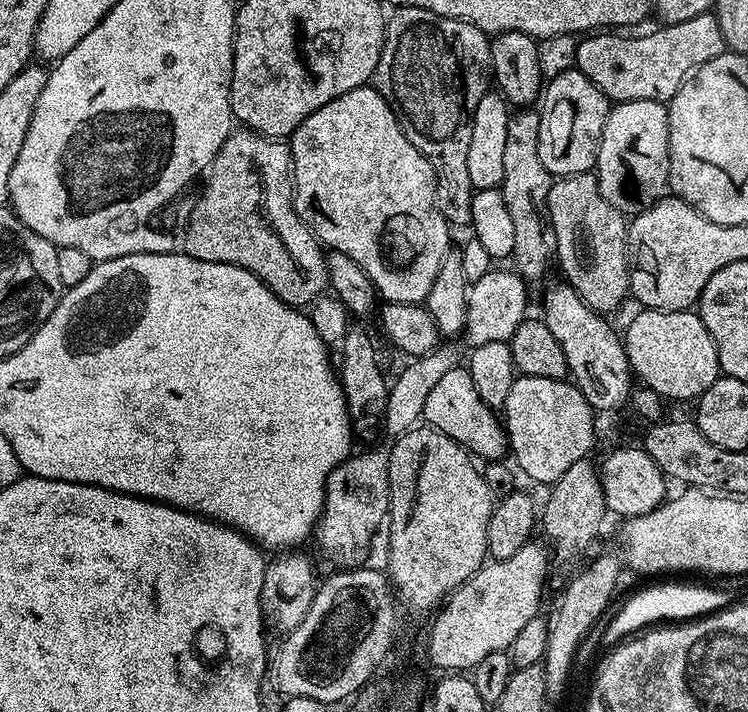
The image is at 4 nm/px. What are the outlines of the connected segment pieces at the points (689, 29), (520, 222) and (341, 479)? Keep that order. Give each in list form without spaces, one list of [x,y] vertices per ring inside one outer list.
[[[711,11],[686,18],[686,22],[656,26],[645,36],[624,35],[628,34],[588,34],[576,45],[574,66],[612,102],[667,102],[697,68],[710,62],[710,58],[721,56],[726,50],[722,30]]]
[[[516,110],[508,117],[506,126],[506,151],[504,156],[504,177],[500,183],[500,193],[506,198],[506,210],[514,222],[514,250],[511,259],[516,260],[515,271],[525,281],[540,280],[548,272],[548,263],[553,263],[556,255],[556,236],[546,219],[548,195],[554,178],[542,166],[538,158],[538,126],[540,113],[536,110]]]
[[[387,445],[374,448],[358,456],[351,455],[327,478],[324,509],[316,527],[316,539],[326,559],[340,570],[363,567],[372,540],[390,514],[390,478],[388,477]]]

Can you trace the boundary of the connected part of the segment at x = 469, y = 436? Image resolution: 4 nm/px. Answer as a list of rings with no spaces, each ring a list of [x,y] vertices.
[[[461,366],[443,375],[430,391],[426,400],[423,419],[431,427],[446,434],[455,444],[462,444],[473,457],[481,461],[504,460],[509,451],[508,438],[501,417],[474,390],[474,382],[468,377],[467,367]]]

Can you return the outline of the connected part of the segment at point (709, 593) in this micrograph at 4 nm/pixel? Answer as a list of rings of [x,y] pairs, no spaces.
[[[676,582],[656,584],[632,595],[621,606],[605,628],[604,640],[608,646],[614,646],[633,634],[638,634],[648,627],[663,622],[687,622],[692,619],[700,619],[702,616],[723,611],[729,607],[731,600],[732,598],[726,591],[716,588]]]

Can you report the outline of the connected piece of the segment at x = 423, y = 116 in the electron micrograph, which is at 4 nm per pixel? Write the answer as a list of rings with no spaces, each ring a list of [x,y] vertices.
[[[396,8],[393,13],[386,20],[382,54],[371,83],[396,115],[396,121],[406,138],[410,138],[426,162],[430,162],[436,175],[436,208],[441,216],[452,226],[471,225],[474,189],[466,167],[466,157],[470,151],[474,106],[478,106],[485,92],[489,91],[492,80],[492,41],[489,33],[478,30],[478,26],[439,16],[430,10]]]

